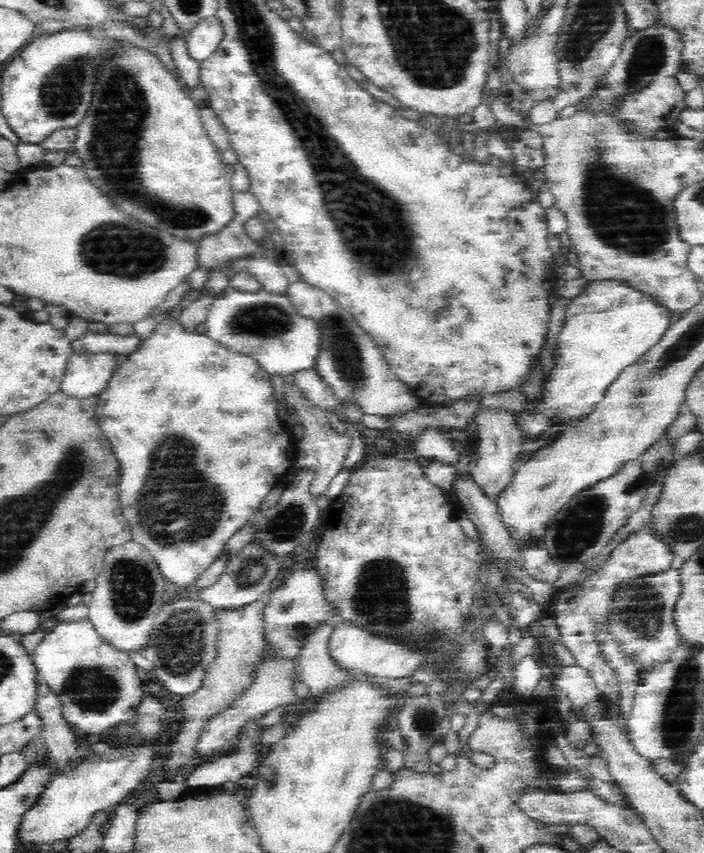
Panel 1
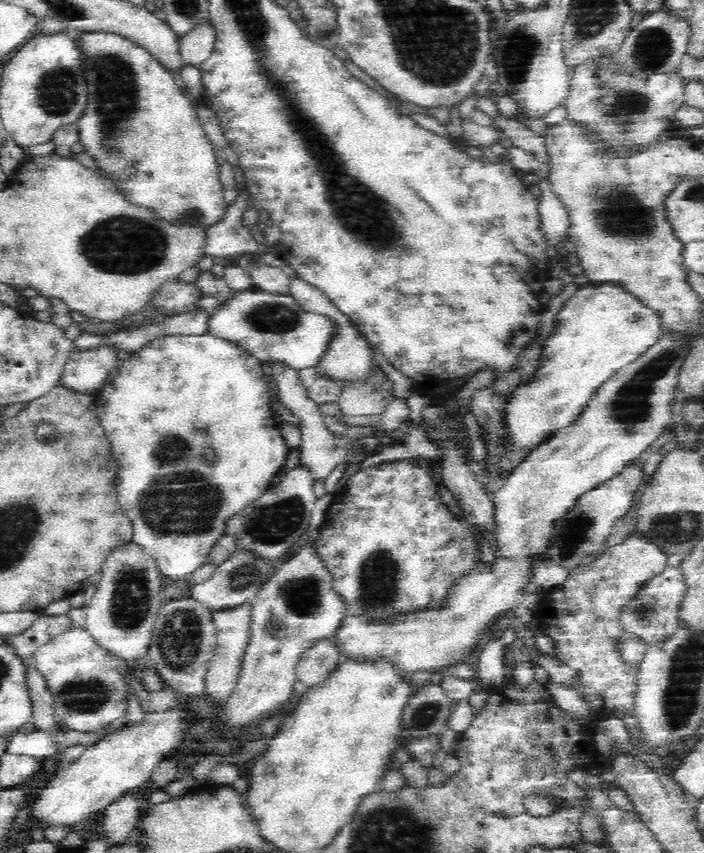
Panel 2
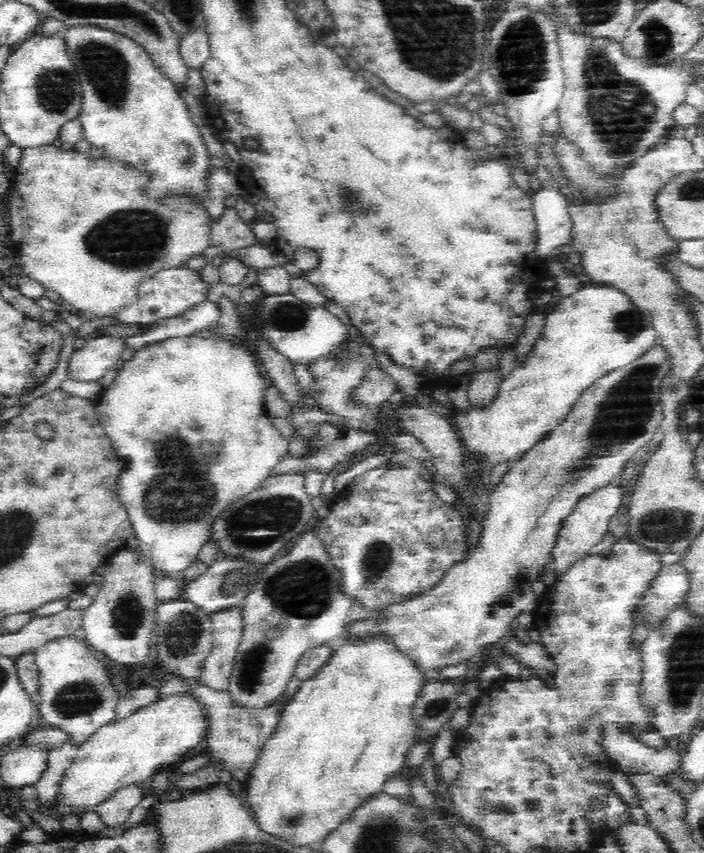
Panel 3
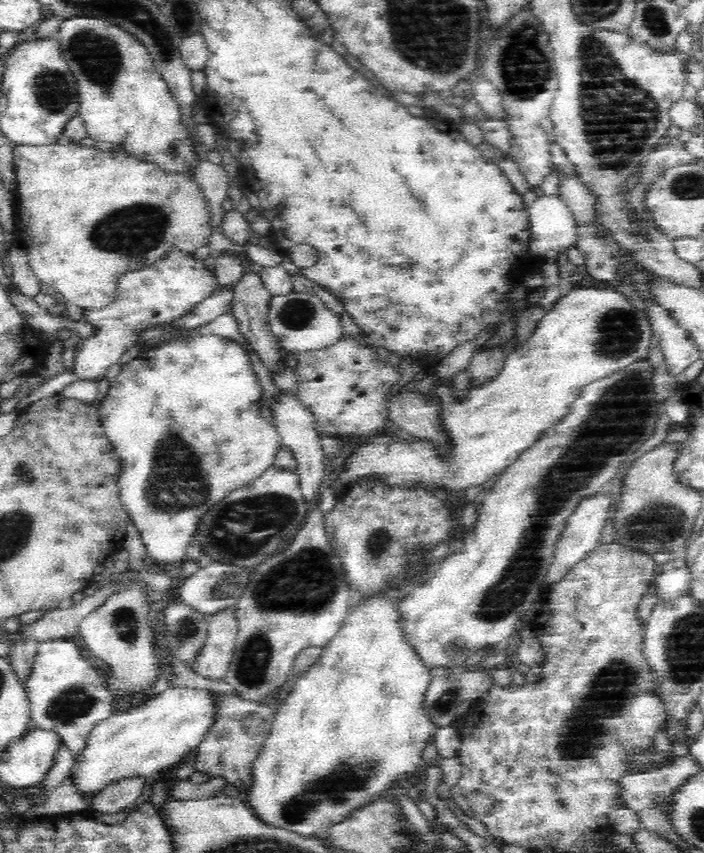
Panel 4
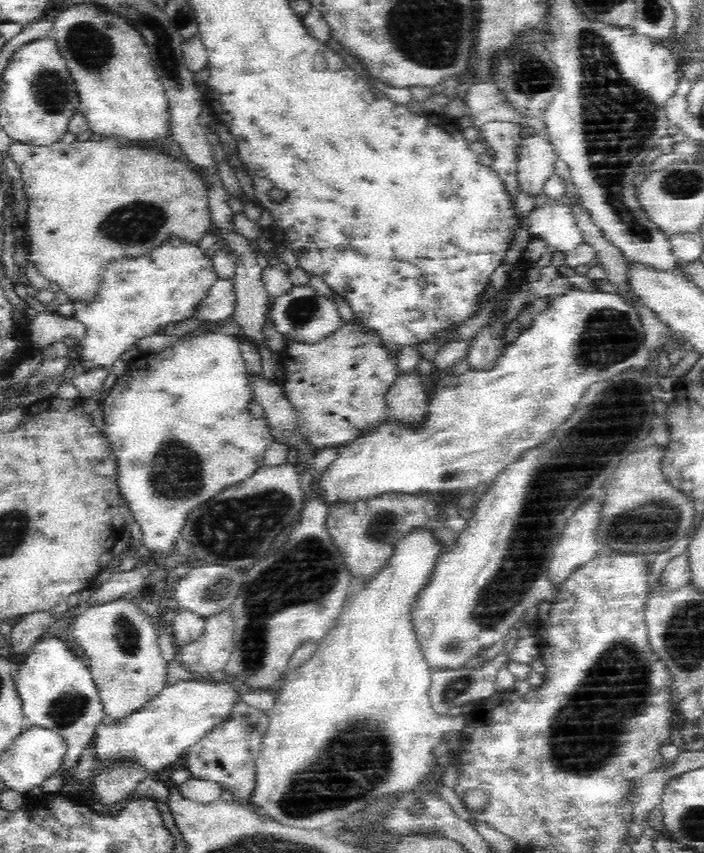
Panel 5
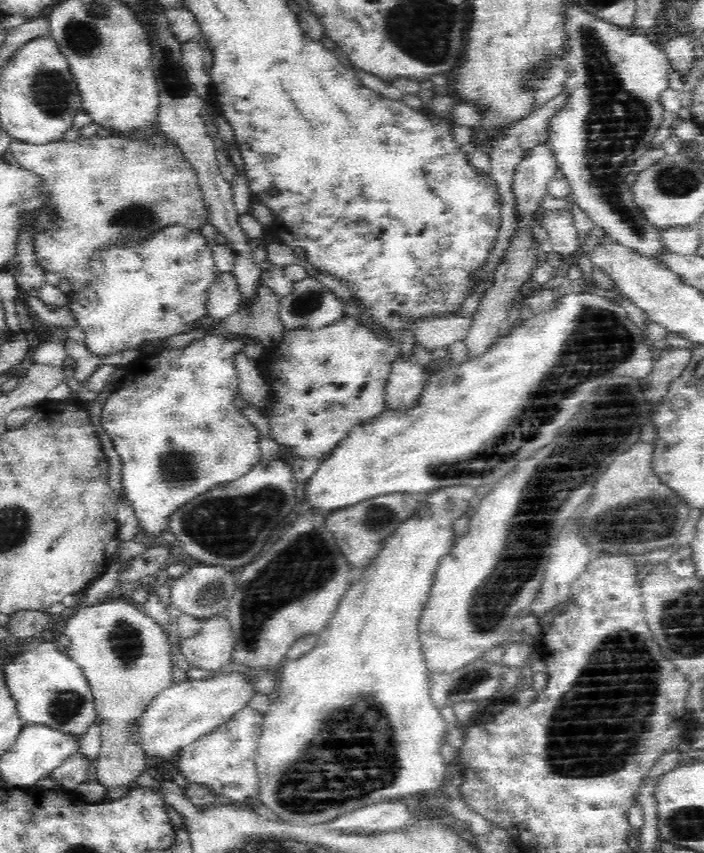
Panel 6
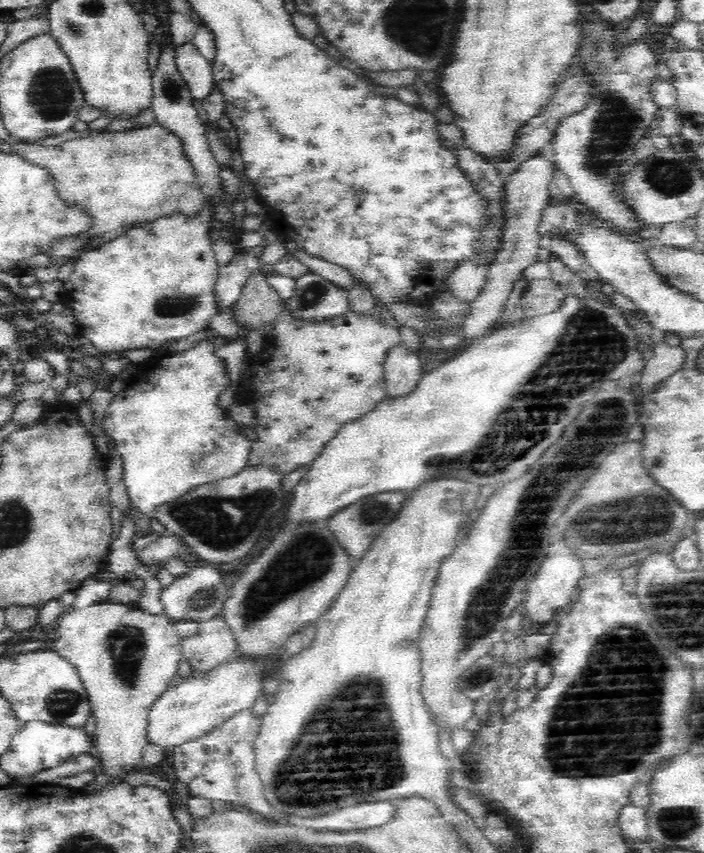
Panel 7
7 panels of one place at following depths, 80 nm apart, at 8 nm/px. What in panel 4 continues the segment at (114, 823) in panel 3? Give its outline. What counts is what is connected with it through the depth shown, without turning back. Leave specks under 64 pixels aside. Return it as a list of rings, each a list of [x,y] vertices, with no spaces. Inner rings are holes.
[[[130,776],[120,778],[116,782],[110,782],[94,794],[91,802],[91,810],[104,814],[123,814],[142,794],[146,786],[144,776]]]

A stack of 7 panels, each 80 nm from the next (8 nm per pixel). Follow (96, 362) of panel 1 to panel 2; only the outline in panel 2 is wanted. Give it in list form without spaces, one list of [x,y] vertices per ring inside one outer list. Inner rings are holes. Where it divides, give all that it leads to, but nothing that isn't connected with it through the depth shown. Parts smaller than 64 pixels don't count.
[[[102,343],[88,350],[72,350],[68,355],[60,385],[68,390],[86,394],[106,384],[110,370],[118,362],[118,347]]]

